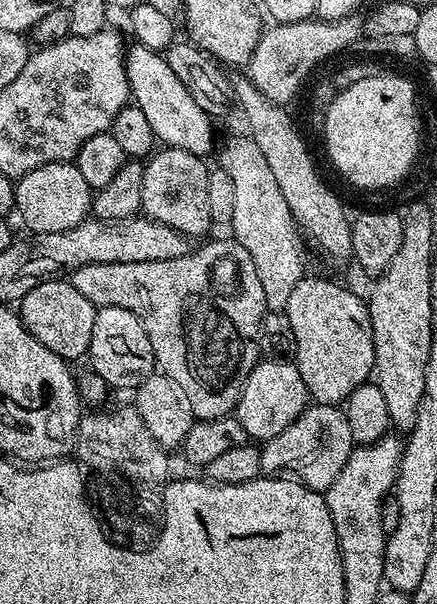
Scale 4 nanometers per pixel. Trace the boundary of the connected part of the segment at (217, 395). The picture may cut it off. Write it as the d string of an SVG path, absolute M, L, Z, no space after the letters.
M232 239L208 241L204 242L206 245L198 253L189 251L179 259L163 259L155 263L95 263L74 269L71 273L71 283L75 287L75 291L79 291L79 295L83 295L83 299L87 299L92 305L98 307L123 307L127 311L131 311L131 315L135 315L135 319L139 319L139 323L143 323L143 331L147 331L147 339L151 339L151 351L156 368L175 383L179 383L179 387L183 387L187 400L191 402L193 416L199 421L227 417L236 410L237 400L241 398L247 375L251 375L251 371L257 366L259 360L257 332L259 323L267 312L263 299L263 286L259 284L259 274L255 271L255 263L251 263L251 255L247 255L247 250Z

